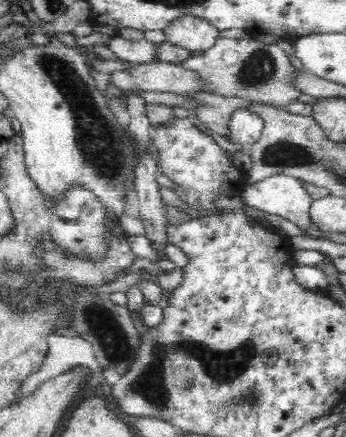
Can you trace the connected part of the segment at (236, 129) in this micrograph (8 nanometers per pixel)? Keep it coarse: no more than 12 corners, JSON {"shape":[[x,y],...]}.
{"shape":[[249,106],[229,120],[231,142],[246,147],[264,137],[264,122]]}

